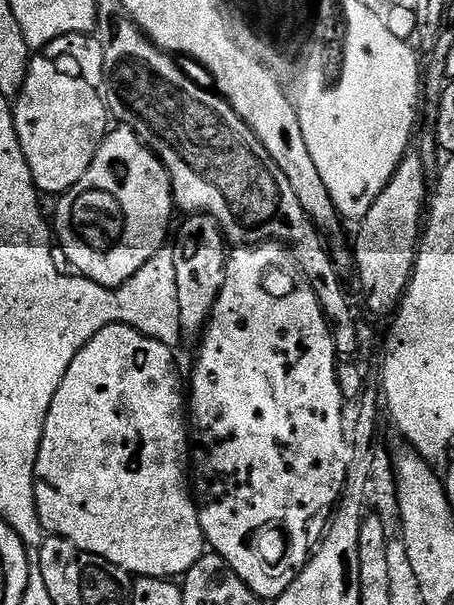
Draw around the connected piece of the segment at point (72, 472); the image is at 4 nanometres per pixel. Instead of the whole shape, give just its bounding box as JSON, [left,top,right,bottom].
[34,323,208,580]

